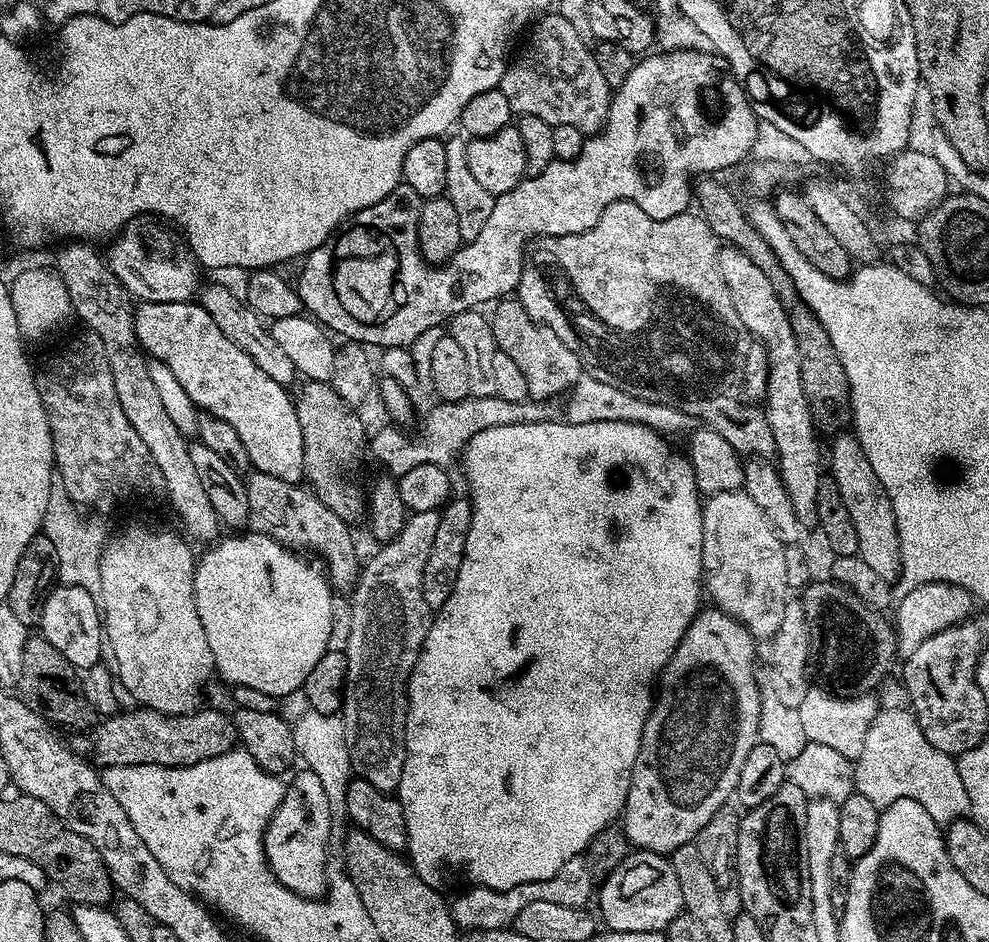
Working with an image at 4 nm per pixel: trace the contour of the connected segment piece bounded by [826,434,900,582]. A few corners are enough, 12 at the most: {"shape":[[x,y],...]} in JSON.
{"shape":[[855,435],[826,468],[858,533],[858,555],[899,580],[894,506]]}

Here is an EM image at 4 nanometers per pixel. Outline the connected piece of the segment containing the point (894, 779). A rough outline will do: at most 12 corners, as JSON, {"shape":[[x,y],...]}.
{"shape":[[916,715],[869,719],[854,788],[914,798],[941,826],[970,812],[956,760]]}

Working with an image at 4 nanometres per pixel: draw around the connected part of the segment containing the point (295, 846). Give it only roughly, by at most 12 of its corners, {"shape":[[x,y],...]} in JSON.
{"shape":[[284,796],[264,832],[281,884],[316,898],[326,888],[322,826]]}

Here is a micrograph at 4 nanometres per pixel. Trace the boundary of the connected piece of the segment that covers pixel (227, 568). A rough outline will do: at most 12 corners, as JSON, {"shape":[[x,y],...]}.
{"shape":[[255,530],[197,559],[215,675],[299,693],[330,648],[319,563]]}

